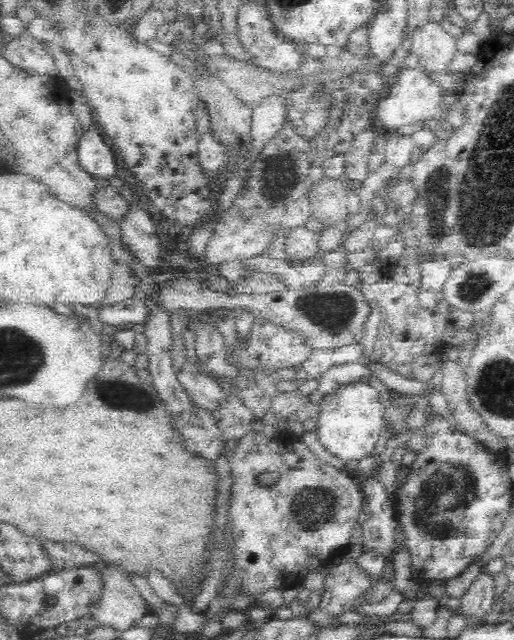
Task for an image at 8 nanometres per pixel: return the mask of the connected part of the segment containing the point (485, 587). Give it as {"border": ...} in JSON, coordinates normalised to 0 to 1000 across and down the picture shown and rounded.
{"border":[[[944,891],[914,913],[907,928],[895,933],[895,959],[907,964],[911,975],[942,975],[940,966],[959,947],[965,930],[965,906]]]}

